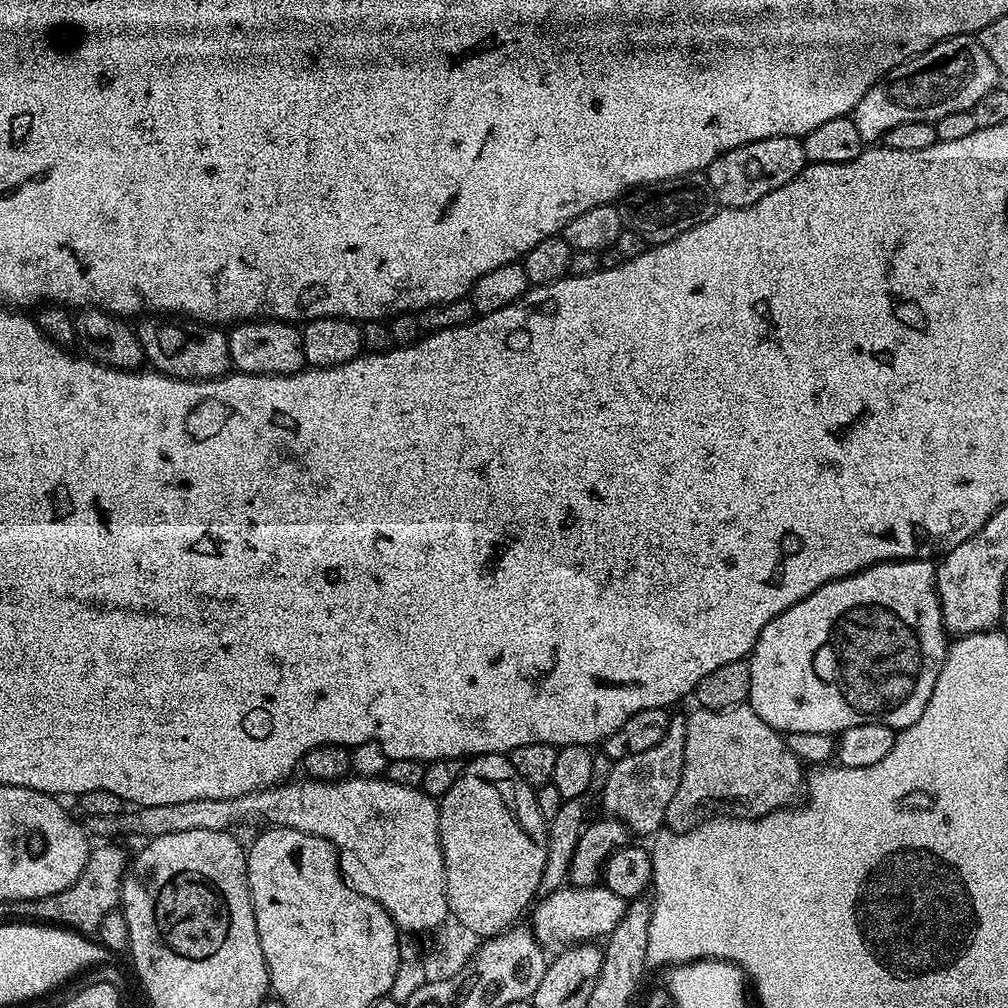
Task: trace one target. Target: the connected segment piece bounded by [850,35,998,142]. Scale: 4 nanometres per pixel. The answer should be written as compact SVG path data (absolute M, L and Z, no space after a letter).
M971 35L951 36L922 55L891 68L862 94L862 102L850 115L864 141L880 142L886 130L894 130L902 122L935 122L946 114L971 112L978 98L997 84L994 62L986 58L986 50L978 41Z

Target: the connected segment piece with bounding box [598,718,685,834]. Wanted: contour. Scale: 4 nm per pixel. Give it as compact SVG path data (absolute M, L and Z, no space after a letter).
M669 719L666 734L658 746L650 746L650 750L642 750L642 754L630 754L611 765L612 769L604 780L604 793L598 796L598 800L604 803L603 811L607 815L624 821L633 833L661 831L670 798L674 798L674 790L678 790L684 764L684 726L683 719Z

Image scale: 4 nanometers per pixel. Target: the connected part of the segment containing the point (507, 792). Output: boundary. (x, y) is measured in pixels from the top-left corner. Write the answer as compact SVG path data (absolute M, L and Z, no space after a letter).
M507 755L478 756L465 763L464 773L438 804L448 906L455 923L469 927L480 938L508 931L540 892L548 844L538 848L522 826L520 812L538 810L520 806L523 780Z

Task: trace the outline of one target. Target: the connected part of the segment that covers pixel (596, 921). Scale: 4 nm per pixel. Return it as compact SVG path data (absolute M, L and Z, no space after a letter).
M603 884L565 886L555 891L545 893L533 905L530 912L530 917L532 916L530 927L536 940L539 941L542 946L548 948L550 948L550 945L560 944L559 946L570 946L574 943L606 938L625 916L627 905L628 902L626 900L622 899L620 895L614 894L612 890Z

